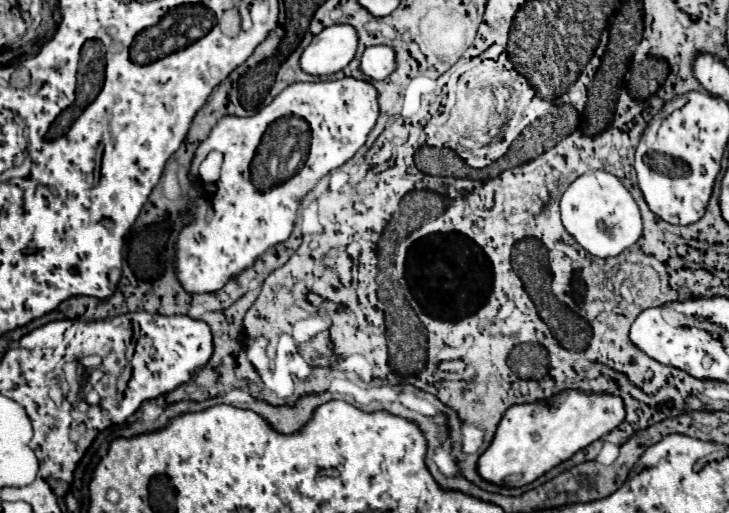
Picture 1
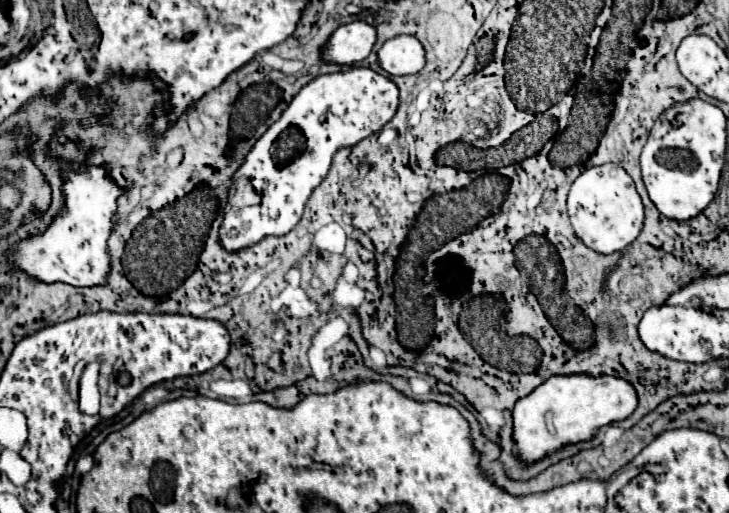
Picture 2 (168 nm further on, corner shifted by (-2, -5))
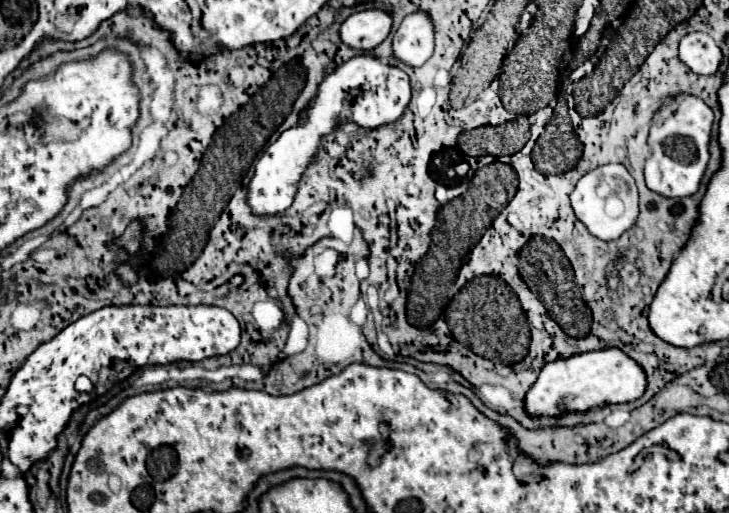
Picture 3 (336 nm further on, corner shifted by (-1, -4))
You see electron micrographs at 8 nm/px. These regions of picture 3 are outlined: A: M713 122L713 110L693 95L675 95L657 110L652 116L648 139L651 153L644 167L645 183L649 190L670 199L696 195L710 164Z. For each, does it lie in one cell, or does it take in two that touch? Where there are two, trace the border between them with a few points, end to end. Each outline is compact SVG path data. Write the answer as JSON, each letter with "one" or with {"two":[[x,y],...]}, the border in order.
{"A":"one"}

